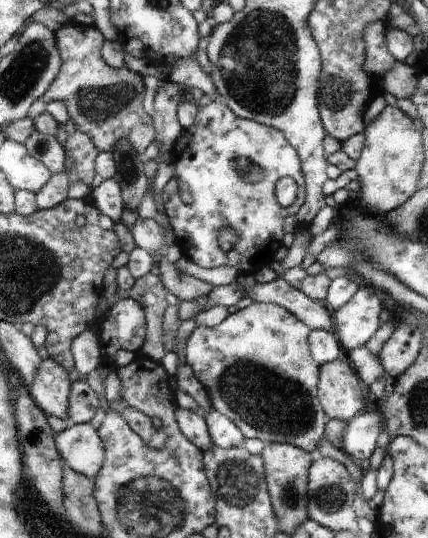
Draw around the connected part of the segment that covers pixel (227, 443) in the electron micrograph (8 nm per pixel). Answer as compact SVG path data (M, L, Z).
M215 410L205 413L204 417L210 438L216 446L224 449L243 447L245 438L242 436L240 429L228 417Z

